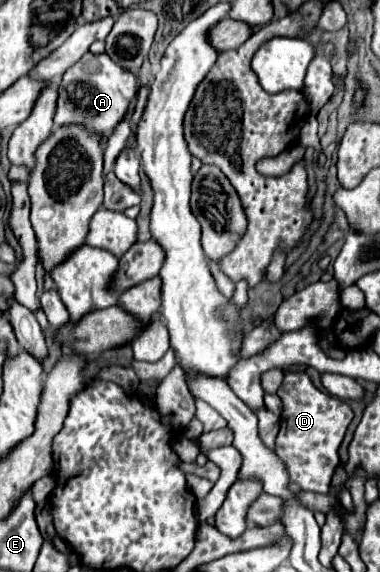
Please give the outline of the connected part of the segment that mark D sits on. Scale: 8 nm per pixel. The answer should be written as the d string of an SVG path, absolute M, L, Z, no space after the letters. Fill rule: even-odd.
M286 373L278 395L284 403L284 409L280 419L280 433L276 437L276 453L282 457L282 461L286 461L290 483L296 483L302 491L328 494L340 462L338 450L344 431L354 417L352 409L338 397L318 391L306 373Z

